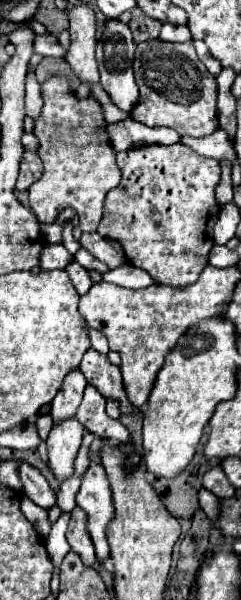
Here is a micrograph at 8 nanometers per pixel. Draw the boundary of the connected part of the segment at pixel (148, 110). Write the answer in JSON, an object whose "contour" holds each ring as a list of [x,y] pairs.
{"contour":[[[148,39],[136,45],[132,61],[134,79],[140,89],[140,101],[132,109],[132,119],[148,127],[170,127],[180,135],[204,137],[218,127],[216,117],[216,77],[208,75],[204,63],[200,63],[194,45],[164,43],[160,39]]]}

